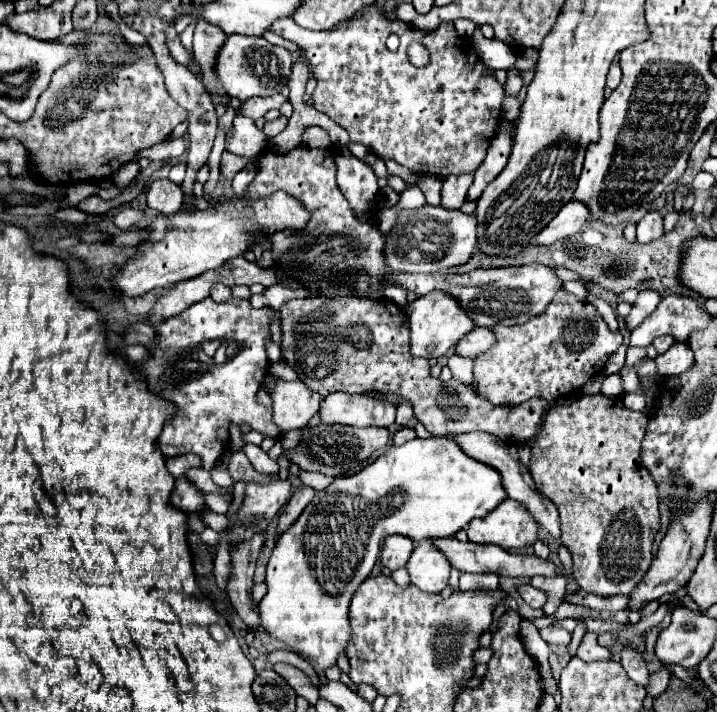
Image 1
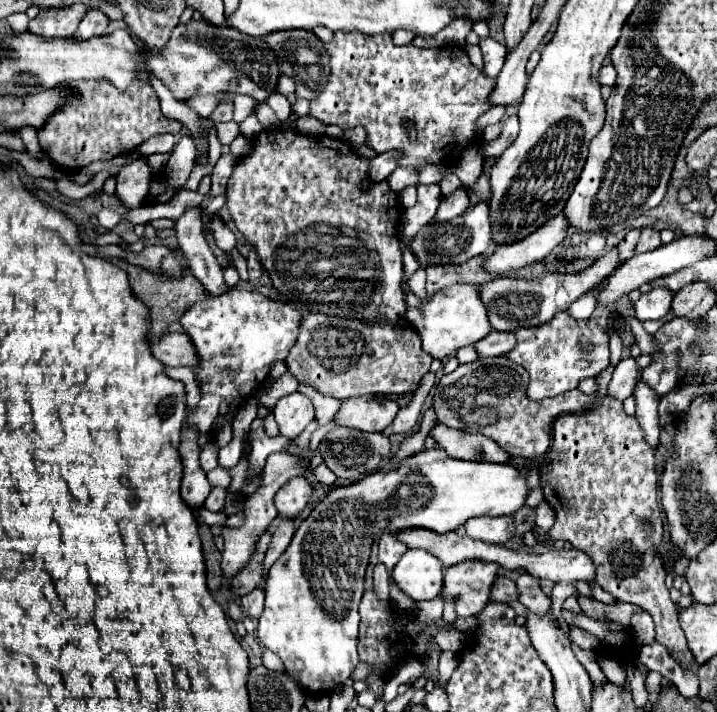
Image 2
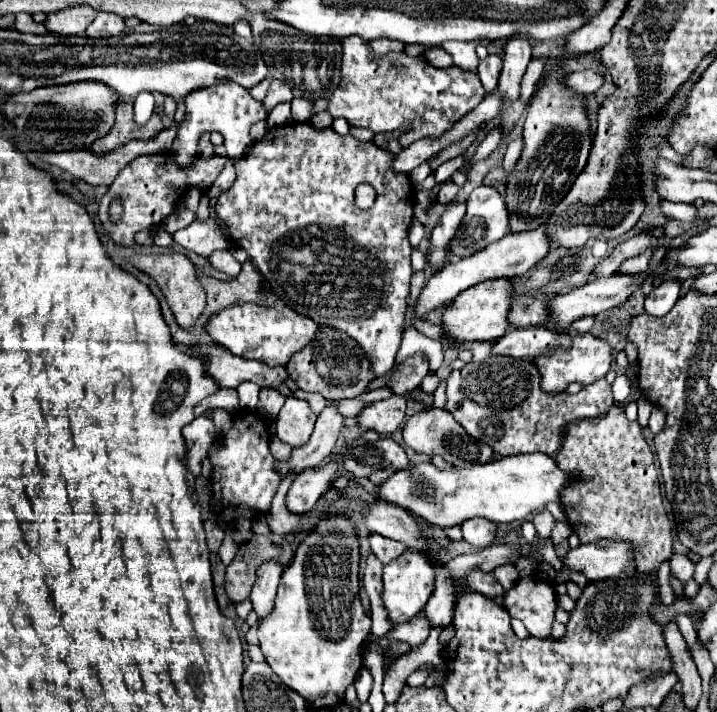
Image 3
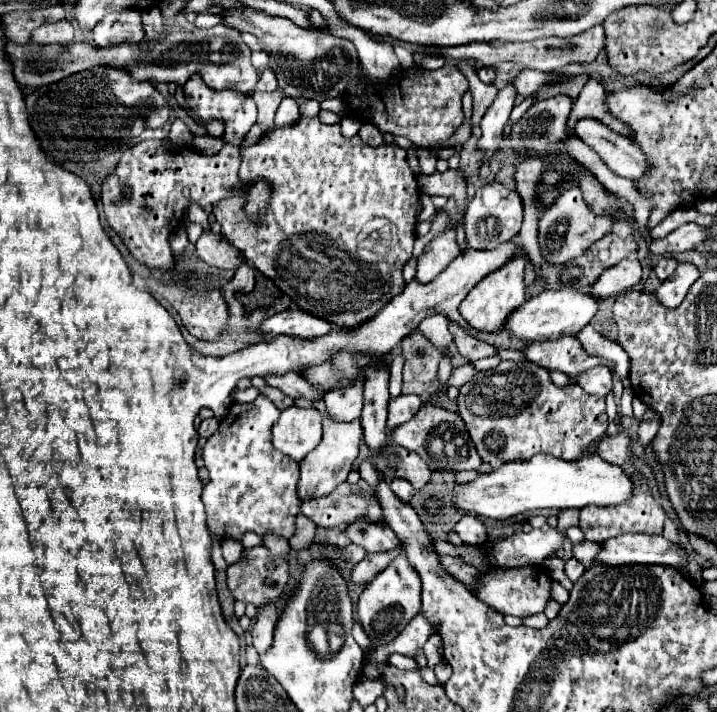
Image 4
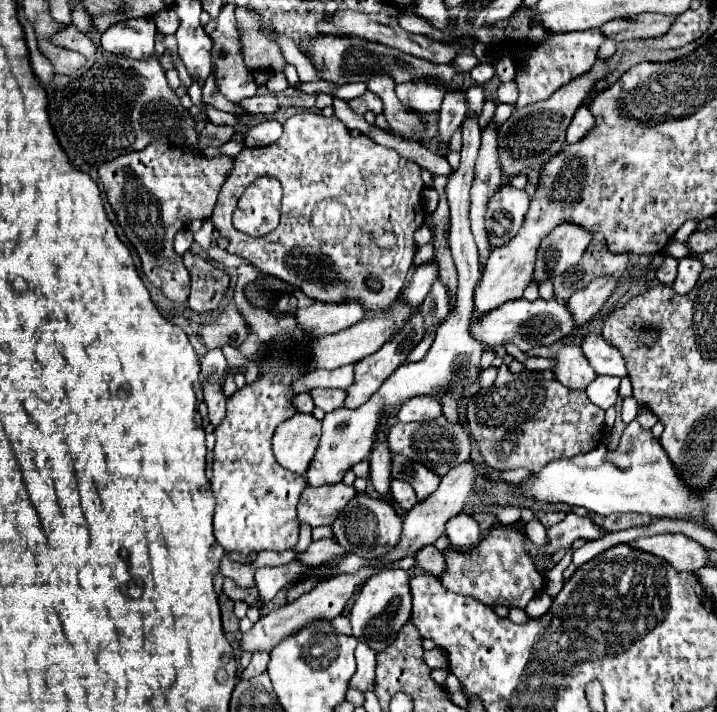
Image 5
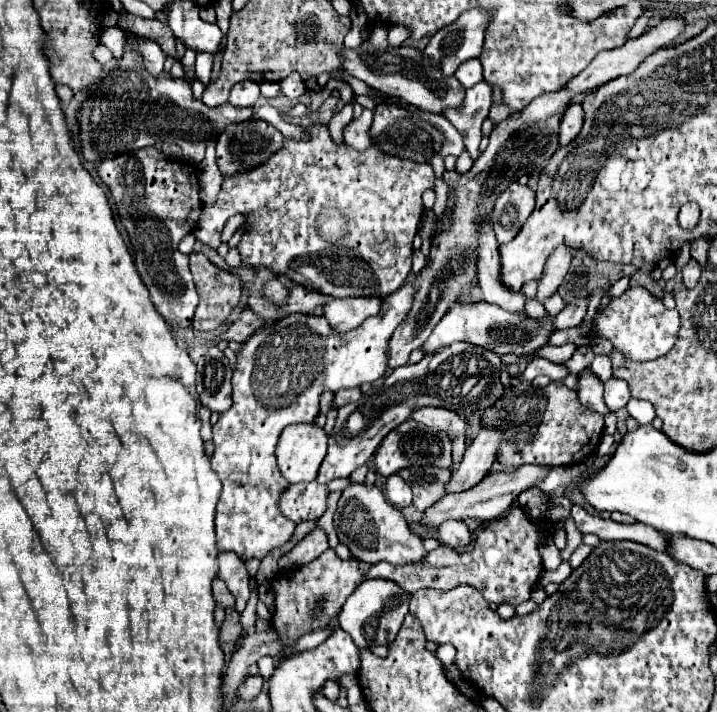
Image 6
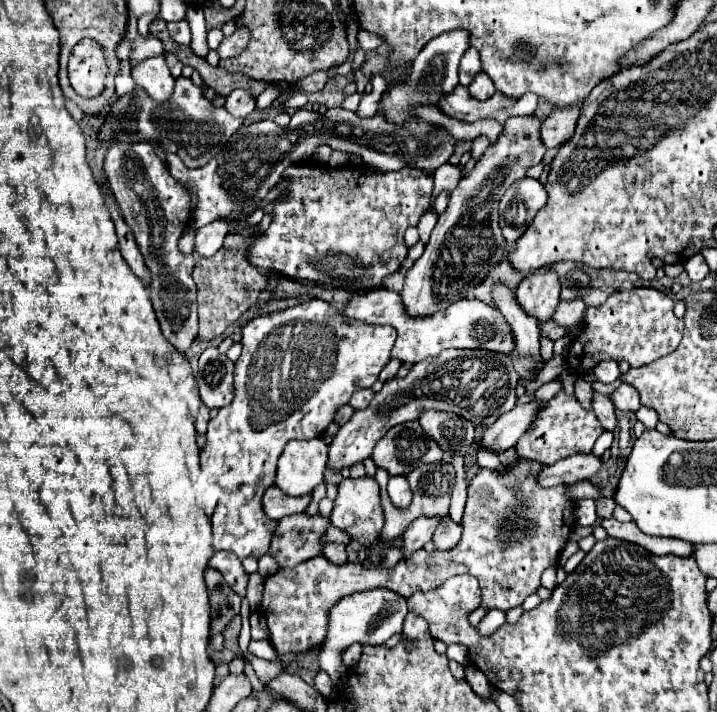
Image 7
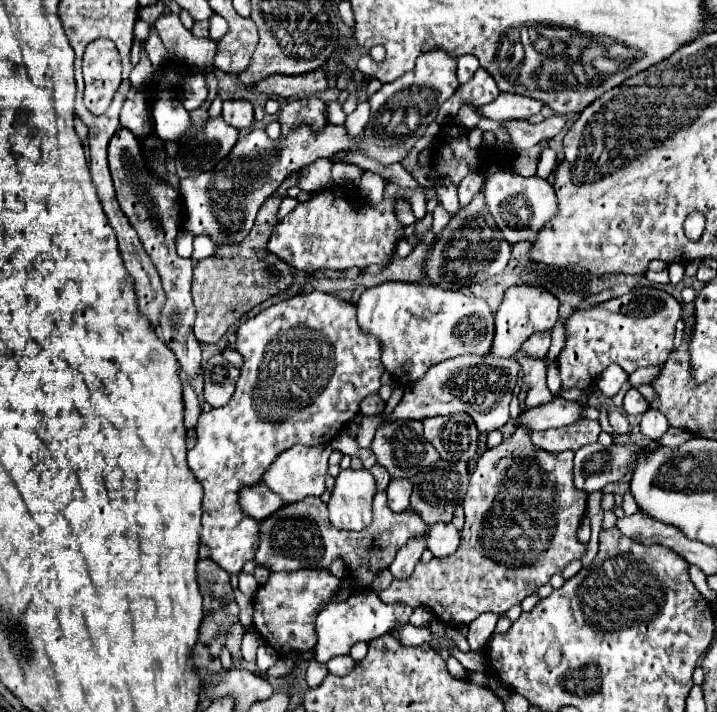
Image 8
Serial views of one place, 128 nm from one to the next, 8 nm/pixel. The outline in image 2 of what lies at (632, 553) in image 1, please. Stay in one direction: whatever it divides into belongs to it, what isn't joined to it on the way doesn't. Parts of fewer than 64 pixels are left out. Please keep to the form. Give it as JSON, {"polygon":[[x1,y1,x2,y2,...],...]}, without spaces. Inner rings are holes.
{"polygon":[[606,396,606,400,598,400,598,404,590,404,590,408,586,412,580,412,578,416,560,416,558,420,554,420,550,452,546,452,538,470,542,478,544,500,556,512,556,522,548,538,566,540,576,550,588,552,596,568,592,584,598,584,620,602,632,602,640,608,646,608,656,624,656,640,668,648,674,660,698,672,698,664,694,664,694,658,686,648,686,638,678,624,676,606,668,596,668,588,664,586,666,572,660,556,664,522,658,508,658,476,654,450,646,442,644,430,640,428,638,420,634,416,628,416,622,408,622,402,612,396]]}

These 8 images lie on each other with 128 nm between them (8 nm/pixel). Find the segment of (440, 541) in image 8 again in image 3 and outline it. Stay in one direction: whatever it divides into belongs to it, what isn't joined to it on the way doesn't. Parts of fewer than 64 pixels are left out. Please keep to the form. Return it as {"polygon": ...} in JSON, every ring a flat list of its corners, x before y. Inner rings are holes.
{"polygon":[[470,518,462,524,462,534,464,534,464,540,470,542,472,546,490,546,496,538,496,530,498,530,498,524,490,522,490,520,482,520,482,518]]}

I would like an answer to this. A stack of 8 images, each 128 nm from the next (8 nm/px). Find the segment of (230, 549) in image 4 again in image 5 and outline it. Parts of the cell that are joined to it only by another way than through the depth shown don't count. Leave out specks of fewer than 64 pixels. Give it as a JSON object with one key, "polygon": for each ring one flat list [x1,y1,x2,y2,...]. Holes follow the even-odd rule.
{"polygon":[[228,556,222,558,222,564,220,564,220,570,224,572,224,576,232,578,238,586,242,588,252,588,254,586,254,570,258,566,256,564,250,564,250,566,244,566,240,562,234,562,230,560]]}

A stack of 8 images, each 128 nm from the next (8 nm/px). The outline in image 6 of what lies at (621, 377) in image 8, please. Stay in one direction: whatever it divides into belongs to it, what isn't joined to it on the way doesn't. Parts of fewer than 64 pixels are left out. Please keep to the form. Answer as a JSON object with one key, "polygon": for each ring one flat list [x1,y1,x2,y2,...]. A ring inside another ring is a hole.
{"polygon":[[594,356,592,364,590,364,590,370,602,380,610,380,612,378,612,362,610,362,610,356]]}

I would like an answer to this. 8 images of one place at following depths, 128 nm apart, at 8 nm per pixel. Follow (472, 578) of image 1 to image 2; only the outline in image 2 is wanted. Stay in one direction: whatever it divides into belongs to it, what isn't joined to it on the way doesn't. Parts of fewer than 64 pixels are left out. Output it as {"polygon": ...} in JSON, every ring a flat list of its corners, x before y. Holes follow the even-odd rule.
{"polygon":[[462,562,444,570,444,590,442,598,456,602,458,616,474,616,486,604,486,588,496,580,498,564,486,562]]}

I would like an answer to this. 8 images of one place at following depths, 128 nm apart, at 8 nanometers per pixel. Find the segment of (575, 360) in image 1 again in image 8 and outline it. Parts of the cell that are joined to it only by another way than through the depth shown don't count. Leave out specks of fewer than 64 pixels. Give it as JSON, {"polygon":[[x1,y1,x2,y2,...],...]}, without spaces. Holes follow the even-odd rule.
{"polygon":[[630,388,624,396,624,410,626,414,630,416,636,416,636,414,644,414,648,410,648,402,644,400,644,396,636,390,636,388]]}

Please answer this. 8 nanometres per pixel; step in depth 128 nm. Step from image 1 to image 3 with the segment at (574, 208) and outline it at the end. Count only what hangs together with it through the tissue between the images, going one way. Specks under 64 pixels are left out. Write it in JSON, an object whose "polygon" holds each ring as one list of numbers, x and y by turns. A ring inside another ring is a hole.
{"polygon":[[544,226,536,228,536,230,528,230,528,232,516,232,516,234,508,234,498,242,492,242,488,248,476,252,474,256,468,258,460,258,452,264,448,264,442,272,434,274,428,284,422,288,422,294,418,298,416,304,416,316,426,316,430,310,436,308,444,308,448,306,462,290,480,284,484,280,494,280,494,278,514,278,514,276,524,276,526,272,530,272,550,250,550,236,546,236]]}

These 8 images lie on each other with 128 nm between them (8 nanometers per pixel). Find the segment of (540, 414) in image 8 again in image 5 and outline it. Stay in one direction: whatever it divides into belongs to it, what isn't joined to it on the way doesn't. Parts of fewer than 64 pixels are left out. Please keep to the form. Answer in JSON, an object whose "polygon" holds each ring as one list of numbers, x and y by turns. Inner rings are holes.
{"polygon":[[472,462,460,464,460,466,452,468,446,476,442,476,440,486,438,486,438,492,426,496,426,500,420,500,420,502,404,516,402,540,398,542,398,548,394,548,394,552,388,552,388,554,382,556,382,558,376,558,376,564,378,564,378,566,384,566,386,562,396,562,396,560,400,560,400,558,412,556,414,552,418,552,418,548,424,548,424,546,428,546,428,544,434,544,436,538,444,532,446,520,450,520,450,518,454,518,456,514,462,512,464,502,466,502,466,498,470,496,474,478,476,478,476,472,474,472,474,464,472,464]]}

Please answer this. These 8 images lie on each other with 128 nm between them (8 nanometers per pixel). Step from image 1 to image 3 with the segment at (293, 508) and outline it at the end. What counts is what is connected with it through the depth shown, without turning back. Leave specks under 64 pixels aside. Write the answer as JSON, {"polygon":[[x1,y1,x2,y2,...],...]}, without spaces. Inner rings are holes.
{"polygon":[[266,560,266,564,262,564,262,568,258,568,258,578,254,582,250,598,252,598,254,610,260,618,266,616,272,608,276,588,280,582,280,574,282,574,282,566,278,564,278,560]]}

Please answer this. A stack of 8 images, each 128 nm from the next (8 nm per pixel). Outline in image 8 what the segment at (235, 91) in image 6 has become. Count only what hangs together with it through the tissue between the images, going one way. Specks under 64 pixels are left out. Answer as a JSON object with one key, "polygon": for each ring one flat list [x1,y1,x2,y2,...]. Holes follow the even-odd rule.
{"polygon":[[224,100,222,118,224,118,230,126,238,128,240,132,246,132,246,130,250,130,250,126,252,126,252,122,254,122,253,105,247,100]]}

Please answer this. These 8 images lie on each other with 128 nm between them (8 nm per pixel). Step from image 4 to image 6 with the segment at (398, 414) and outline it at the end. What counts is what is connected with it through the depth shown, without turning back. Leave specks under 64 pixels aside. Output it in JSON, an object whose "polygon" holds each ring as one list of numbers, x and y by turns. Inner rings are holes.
{"polygon":[[434,406,418,408,418,410,414,410,410,414,410,418,420,422,420,424,426,424,426,426,432,426,432,428,438,428,438,430,446,430,450,436,454,432,464,432,468,428,464,418,460,418,456,412,450,412,446,408,434,408]]}

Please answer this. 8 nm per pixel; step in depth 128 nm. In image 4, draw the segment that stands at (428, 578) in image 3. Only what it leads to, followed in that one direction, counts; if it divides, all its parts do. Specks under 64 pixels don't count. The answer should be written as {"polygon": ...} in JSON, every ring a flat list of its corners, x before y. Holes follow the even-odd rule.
{"polygon":[[398,556,390,568,384,568,370,584,366,584,364,592,360,594,358,600,358,618,368,634,368,638,374,644,386,644,394,640,402,628,420,612,422,606,422,584,418,580,418,572,414,572,414,566,406,560,406,556]]}

